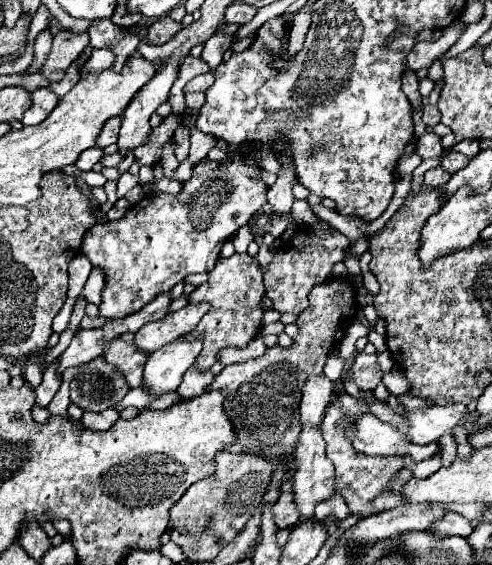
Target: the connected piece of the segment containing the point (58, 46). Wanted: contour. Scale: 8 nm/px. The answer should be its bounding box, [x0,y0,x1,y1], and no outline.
[41,30,89,82]

